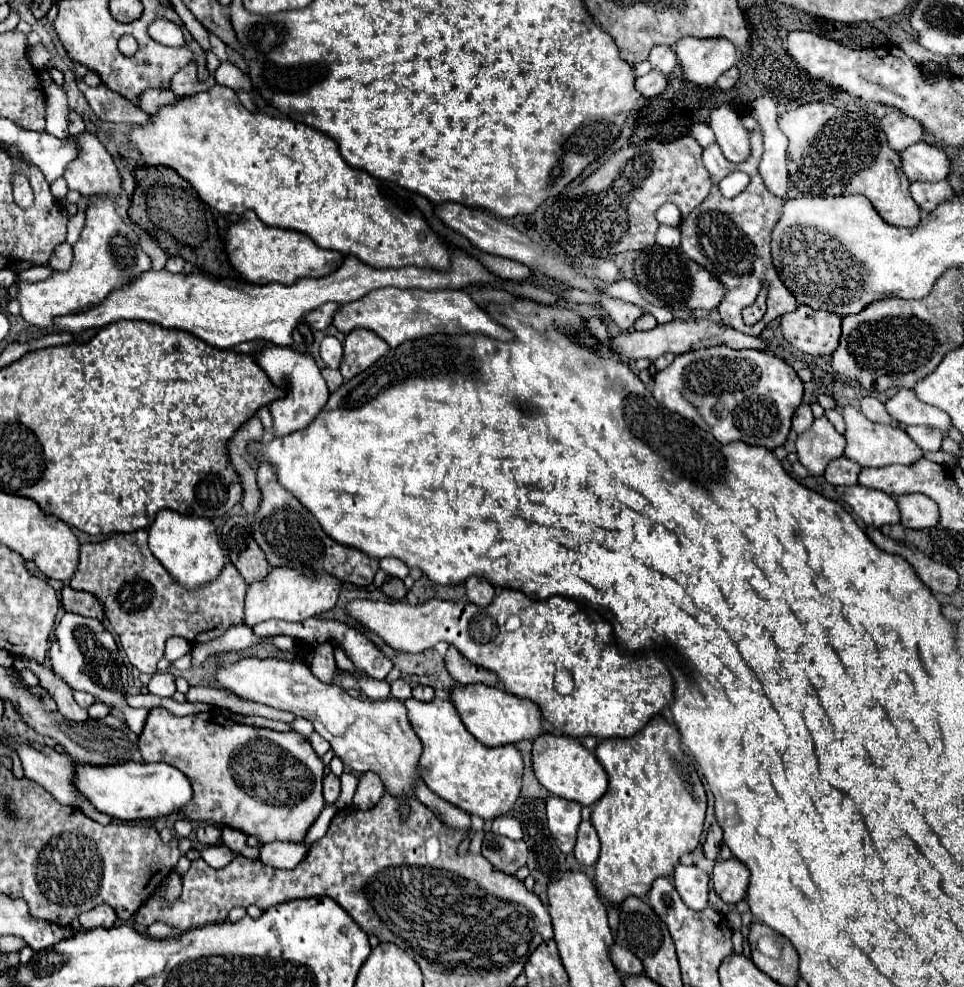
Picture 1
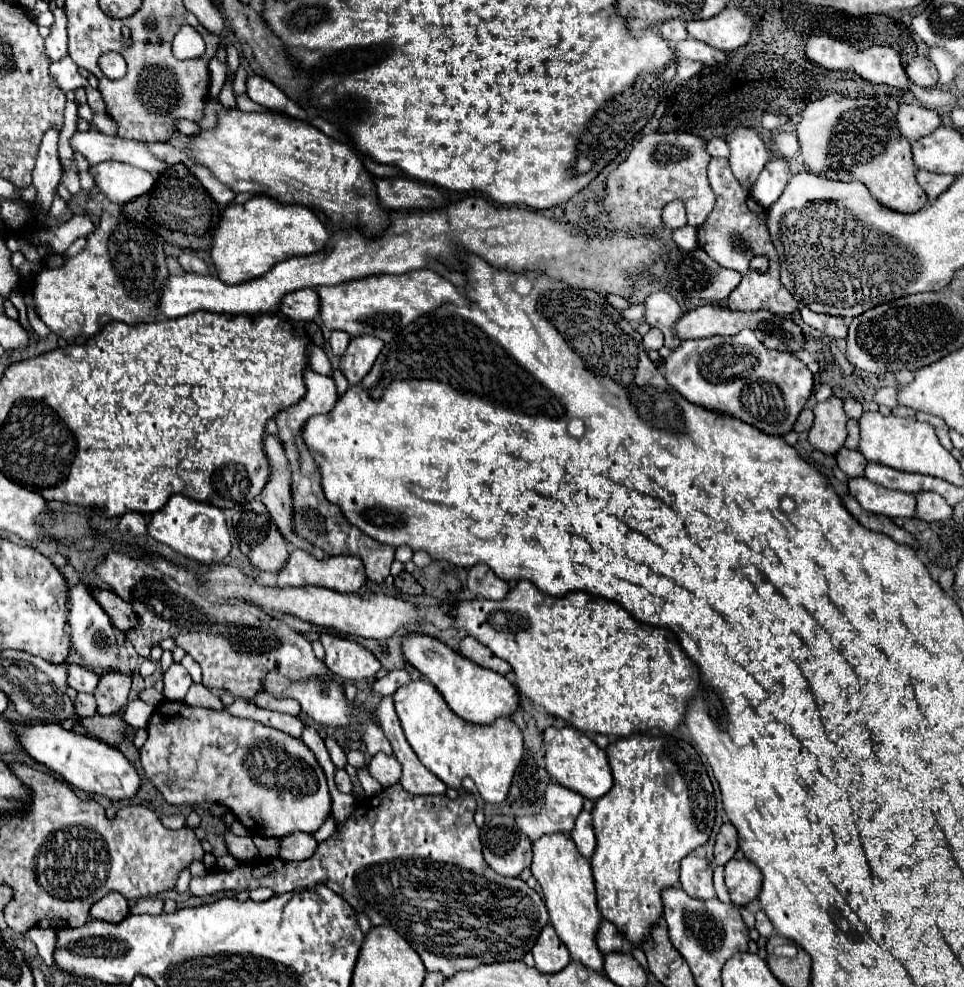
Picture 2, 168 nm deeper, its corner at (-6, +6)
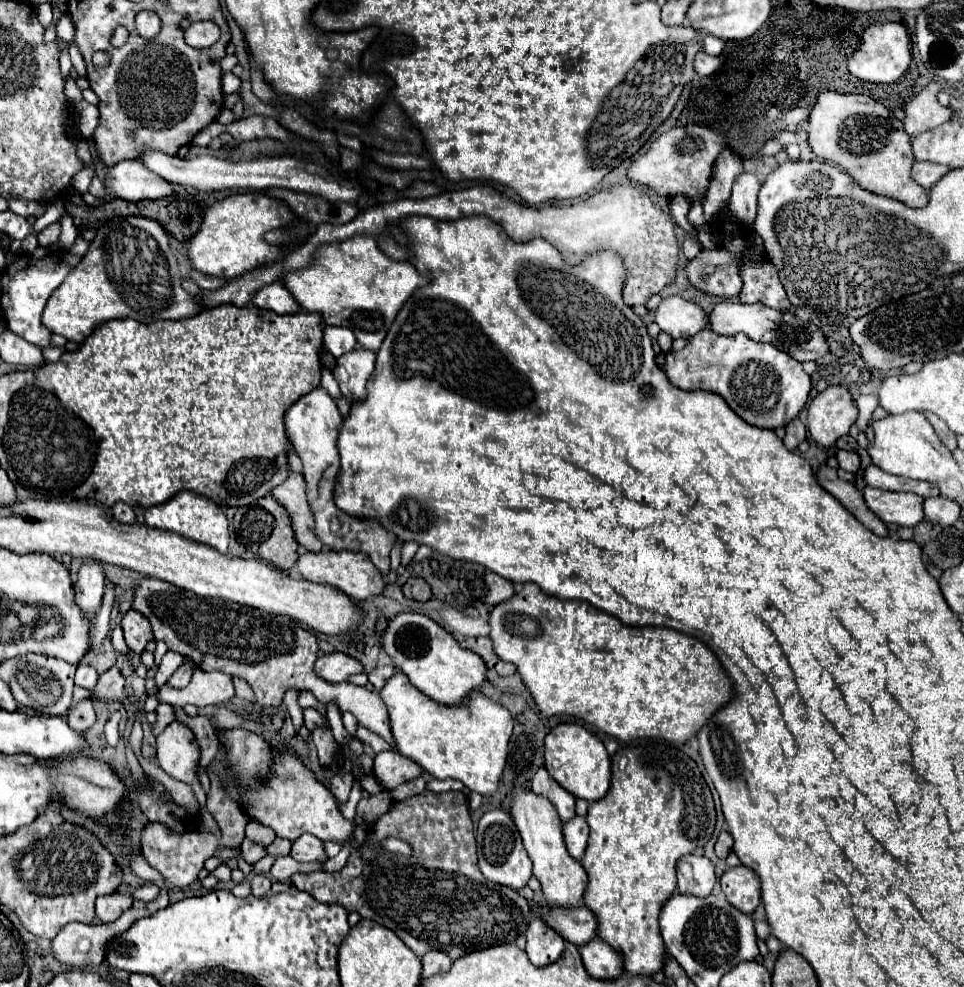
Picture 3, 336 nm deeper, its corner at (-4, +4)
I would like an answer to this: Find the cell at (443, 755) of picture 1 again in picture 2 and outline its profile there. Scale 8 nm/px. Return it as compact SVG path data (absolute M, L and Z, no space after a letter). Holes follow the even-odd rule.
M424 679L410 681L406 687L400 687L394 693L394 705L410 747L424 767L428 767L438 779L452 789L460 789L462 779L470 777L484 803L498 805L506 799L512 777L524 755L522 733L512 719L498 719L498 723L492 723L490 727L466 723L450 711L442 693Z

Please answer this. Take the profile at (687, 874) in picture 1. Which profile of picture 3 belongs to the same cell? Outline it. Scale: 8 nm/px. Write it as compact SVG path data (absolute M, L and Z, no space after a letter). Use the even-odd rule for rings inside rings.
M684 855L676 865L678 875L678 889L680 893L688 893L694 897L706 897L712 893L716 885L714 865L704 855Z

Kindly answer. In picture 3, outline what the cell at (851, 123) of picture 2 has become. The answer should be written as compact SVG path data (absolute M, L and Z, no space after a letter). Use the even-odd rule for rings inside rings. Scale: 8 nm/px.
M822 93L810 111L808 143L818 157L844 167L860 187L898 199L908 207L924 207L928 203L928 193L910 177L910 167L916 161L910 135L904 131L902 121L882 103L866 95Z

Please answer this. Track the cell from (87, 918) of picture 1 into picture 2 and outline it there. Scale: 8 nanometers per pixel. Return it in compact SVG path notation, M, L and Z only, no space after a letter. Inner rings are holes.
M108 893L104 899L96 901L90 909L92 919L120 923L128 915L128 901L118 893Z

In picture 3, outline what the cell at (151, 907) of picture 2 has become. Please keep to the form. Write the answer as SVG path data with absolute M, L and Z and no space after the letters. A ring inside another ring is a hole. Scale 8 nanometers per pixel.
M134 901L132 909L128 909L128 913L122 913L114 923L106 923L106 925L84 925L84 923L68 923L64 929L60 929L60 933L52 939L52 951L56 955L56 959L68 967L98 967L104 961L104 947L110 943L110 939L114 939L116 935L124 933L134 921L144 917L144 903L142 901Z

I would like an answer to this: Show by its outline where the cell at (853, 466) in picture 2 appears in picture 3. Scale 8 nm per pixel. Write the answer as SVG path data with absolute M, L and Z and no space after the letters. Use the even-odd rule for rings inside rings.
M838 451L836 459L838 459L838 463L844 471L856 473L860 469L860 457L858 457L856 451Z

